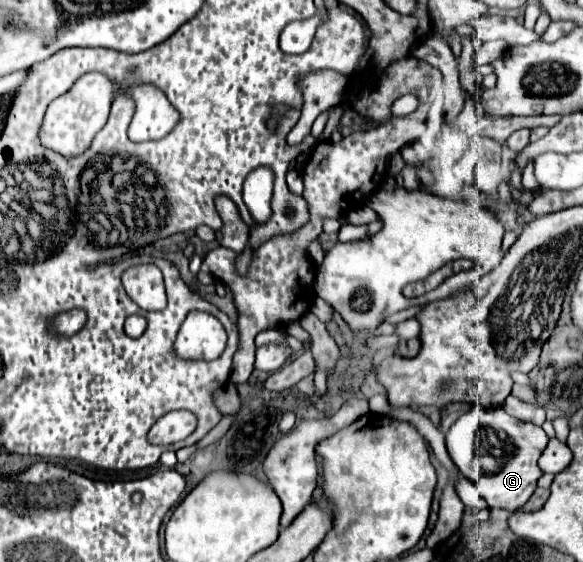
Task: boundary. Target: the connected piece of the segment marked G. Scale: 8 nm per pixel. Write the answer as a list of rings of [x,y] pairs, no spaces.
[[[474,404],[466,414],[462,414],[446,432],[446,448],[452,458],[452,462],[458,466],[458,470],[476,484],[480,496],[488,502],[490,508],[504,508],[508,512],[520,510],[528,498],[536,490],[536,482],[542,476],[542,470],[538,468],[538,458],[542,450],[548,444],[548,436],[540,426],[534,426],[530,422],[522,422],[510,414],[506,414],[502,408],[482,408]]]

